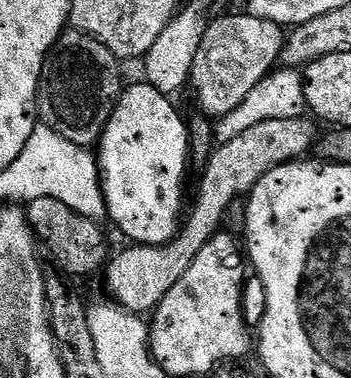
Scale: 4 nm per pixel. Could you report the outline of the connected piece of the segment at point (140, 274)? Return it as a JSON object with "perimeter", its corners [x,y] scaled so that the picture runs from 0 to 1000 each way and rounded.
{"perimeter":[[[875,310],[826,317],[746,317],[746,328],[724,328],[724,339],[689,349],[689,360],[667,360],[618,384],[575,444],[581,460],[570,471],[570,505],[558,513],[558,537],[547,545],[547,569],[533,569],[510,619],[467,651],[368,648],[342,675],[305,696],[308,767],[328,796],[359,820],[402,836],[442,823],[456,796],[519,741],[530,709],[553,698],[564,667],[587,656],[607,624],[630,616],[638,563],[670,540],[672,524],[692,526],[715,513],[721,497],[783,439],[806,439],[815,429],[863,421],[875,397],[892,394],[906,352],[875,323]]]}

